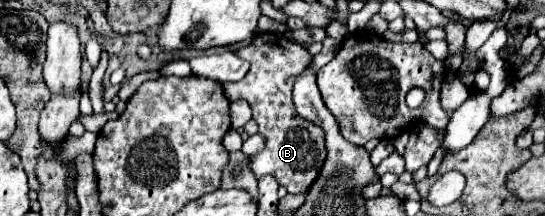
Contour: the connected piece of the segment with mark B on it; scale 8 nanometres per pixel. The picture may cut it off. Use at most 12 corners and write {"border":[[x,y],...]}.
{"border":[[258,33],[236,55],[264,149],[254,177],[308,193],[326,157],[324,131],[296,113],[294,79],[312,55],[282,33]]}

